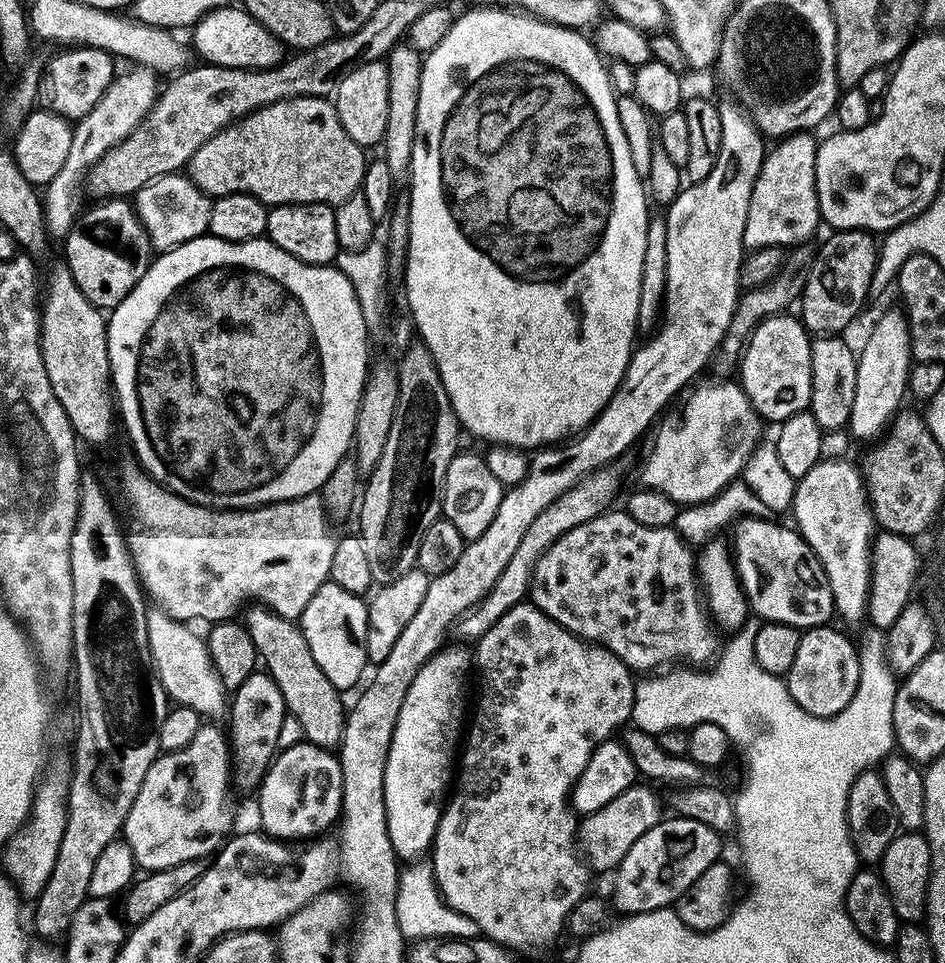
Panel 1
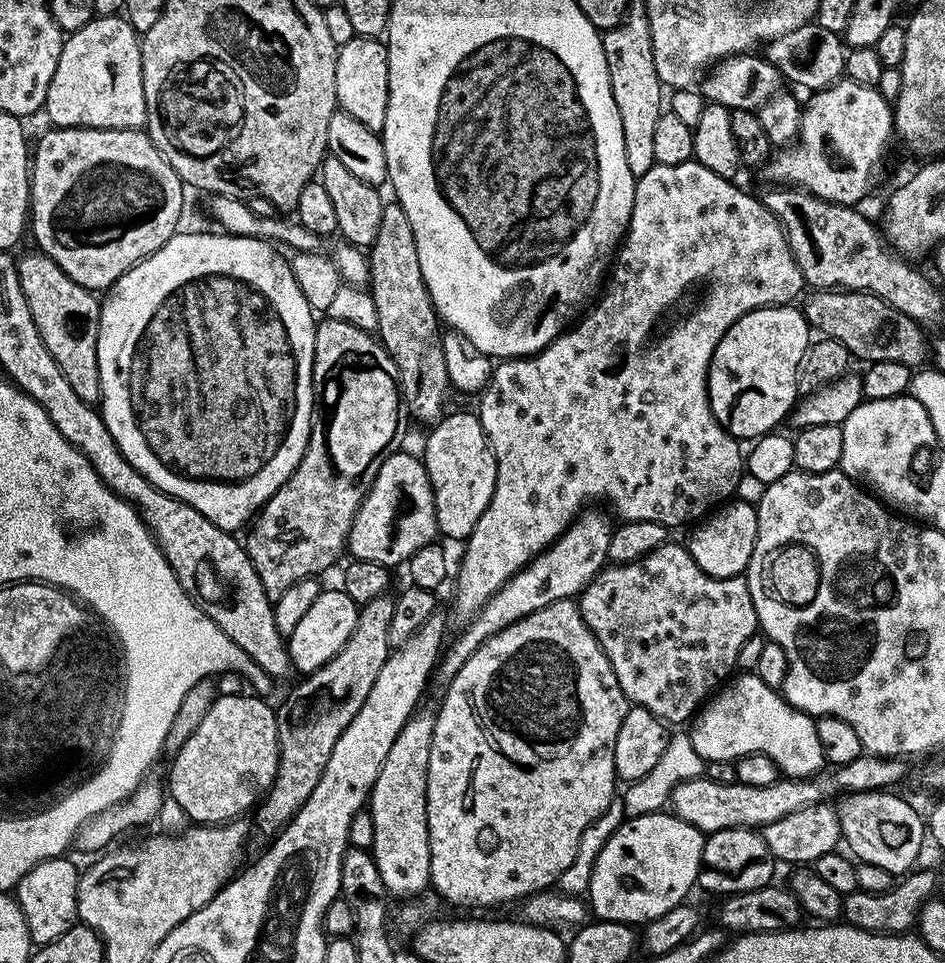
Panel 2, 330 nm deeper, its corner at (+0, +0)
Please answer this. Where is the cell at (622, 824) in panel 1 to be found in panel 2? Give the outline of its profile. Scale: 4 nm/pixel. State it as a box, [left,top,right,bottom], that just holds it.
[670,754,905,834]

